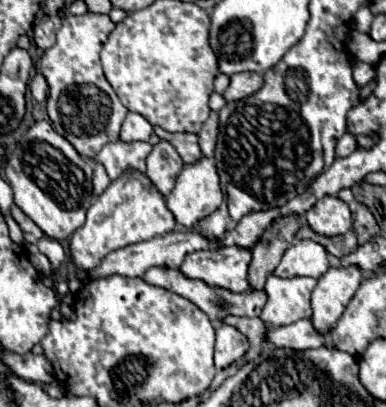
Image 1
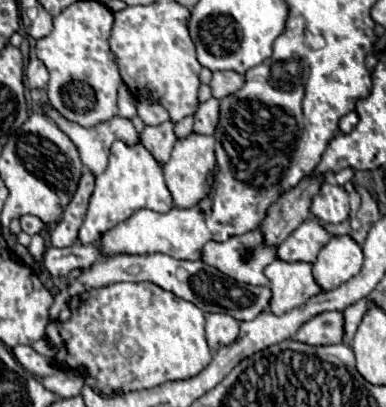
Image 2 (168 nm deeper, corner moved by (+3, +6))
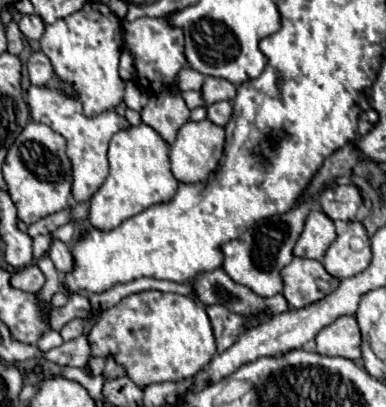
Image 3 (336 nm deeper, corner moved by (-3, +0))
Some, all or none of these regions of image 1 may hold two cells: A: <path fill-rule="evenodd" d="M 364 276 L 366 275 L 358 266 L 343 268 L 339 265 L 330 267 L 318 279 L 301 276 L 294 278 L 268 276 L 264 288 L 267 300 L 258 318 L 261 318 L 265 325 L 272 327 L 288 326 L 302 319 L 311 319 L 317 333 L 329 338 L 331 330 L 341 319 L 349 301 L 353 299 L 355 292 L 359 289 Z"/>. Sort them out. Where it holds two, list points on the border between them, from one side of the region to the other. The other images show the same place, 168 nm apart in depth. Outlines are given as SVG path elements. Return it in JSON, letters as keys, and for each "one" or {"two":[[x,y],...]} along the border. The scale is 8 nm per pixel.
{"A":{"two":[[317,279],[309,298],[310,318]]}}

